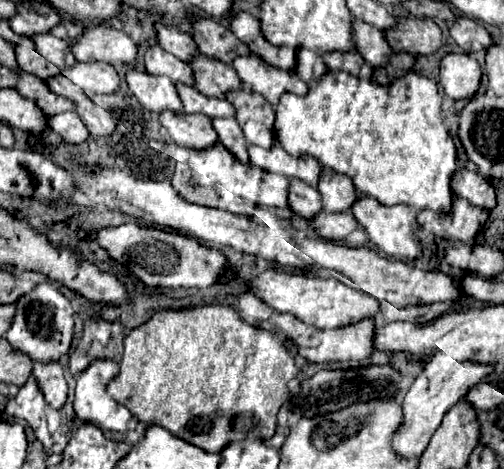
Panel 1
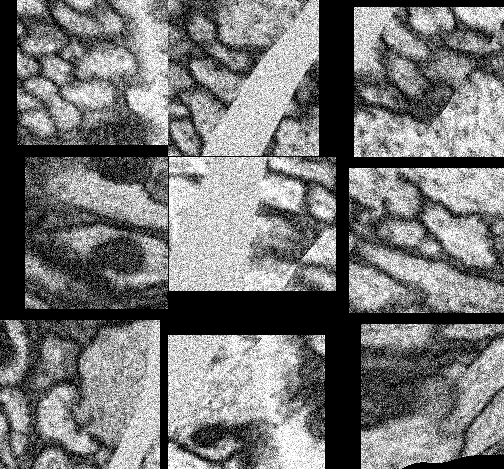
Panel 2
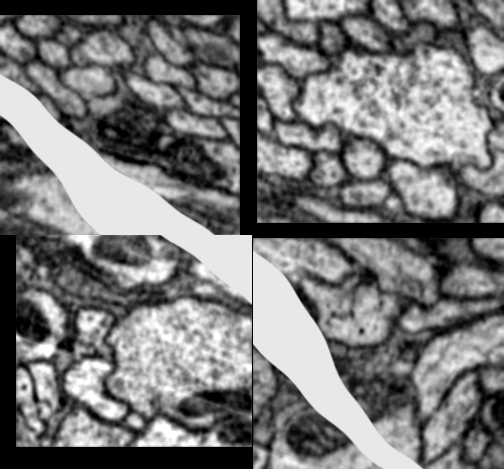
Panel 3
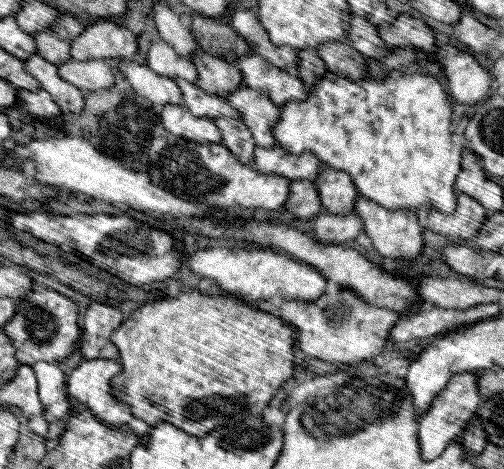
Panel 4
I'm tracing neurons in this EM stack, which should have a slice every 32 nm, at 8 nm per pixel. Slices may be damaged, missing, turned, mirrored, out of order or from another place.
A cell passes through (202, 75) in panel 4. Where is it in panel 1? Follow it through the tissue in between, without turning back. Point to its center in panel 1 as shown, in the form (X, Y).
(212, 79)

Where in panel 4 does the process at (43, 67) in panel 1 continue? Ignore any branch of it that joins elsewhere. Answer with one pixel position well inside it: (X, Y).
(18, 43)

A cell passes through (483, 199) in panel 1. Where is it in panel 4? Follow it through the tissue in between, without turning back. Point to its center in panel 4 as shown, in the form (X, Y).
(473, 181)

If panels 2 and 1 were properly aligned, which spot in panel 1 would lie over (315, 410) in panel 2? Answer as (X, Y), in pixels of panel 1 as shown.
(317, 422)

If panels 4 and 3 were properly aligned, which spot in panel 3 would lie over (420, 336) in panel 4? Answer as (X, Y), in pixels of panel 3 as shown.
(430, 329)

